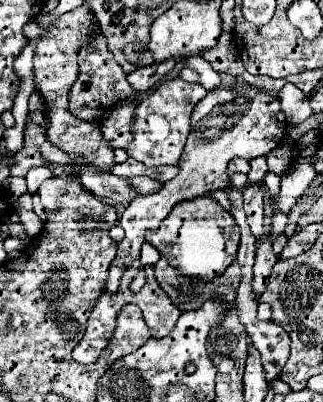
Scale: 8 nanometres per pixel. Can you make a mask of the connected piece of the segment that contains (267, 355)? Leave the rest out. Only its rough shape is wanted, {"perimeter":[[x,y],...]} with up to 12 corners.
{"perimeter":[[250,292],[238,294],[240,320],[260,352],[266,380],[278,378],[290,354],[288,332],[250,320]]}

